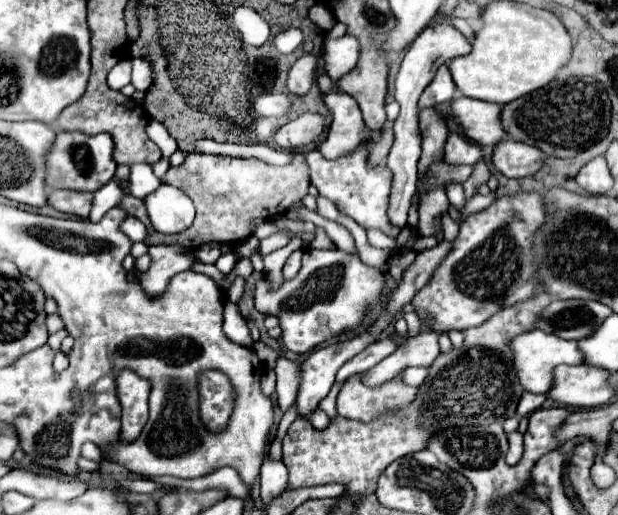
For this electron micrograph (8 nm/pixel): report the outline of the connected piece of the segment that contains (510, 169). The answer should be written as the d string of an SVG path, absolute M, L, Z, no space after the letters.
M502 139L500 143L496 143L492 153L494 167L502 175L514 177L514 179L534 175L540 169L542 159L544 155L540 149L512 139Z

